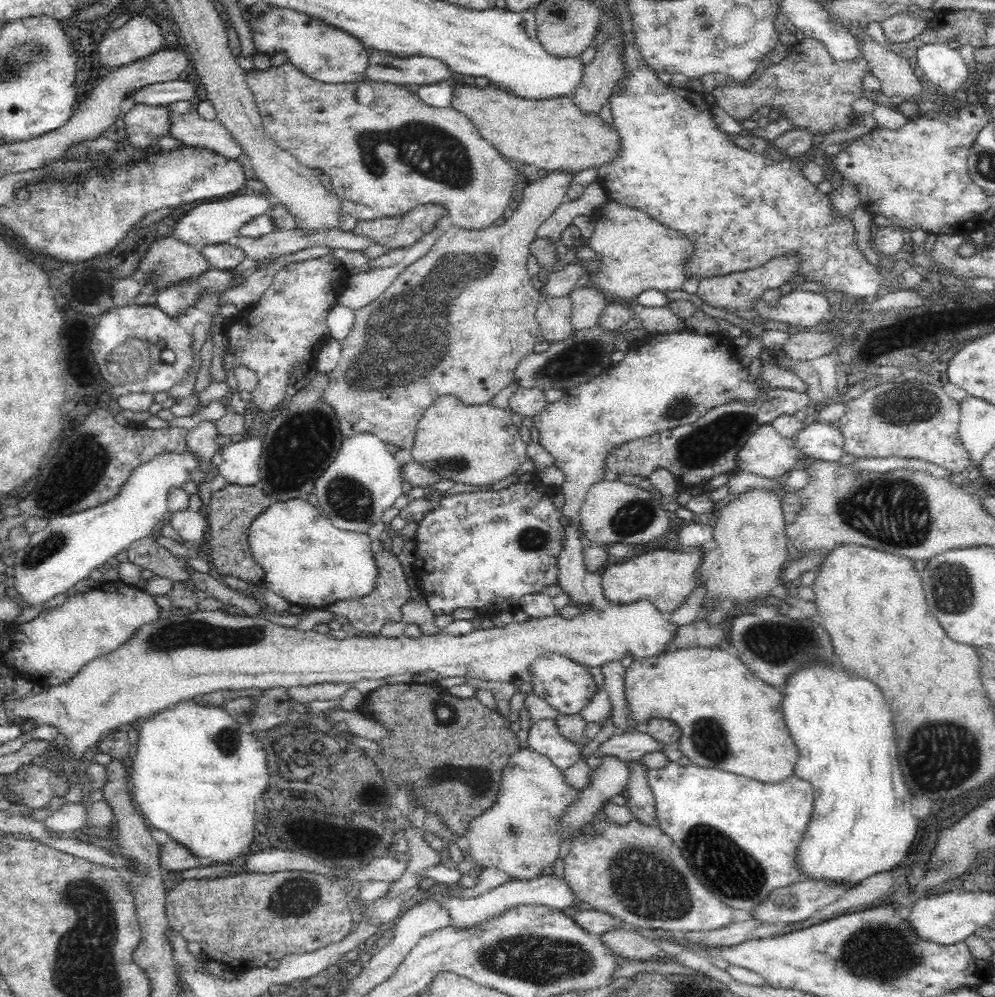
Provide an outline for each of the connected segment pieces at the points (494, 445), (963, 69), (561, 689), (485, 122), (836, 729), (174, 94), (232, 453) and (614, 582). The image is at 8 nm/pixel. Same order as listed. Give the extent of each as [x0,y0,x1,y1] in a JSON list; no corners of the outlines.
[[410,395,527,486],[917,42,970,95],[528,650,602,716],[452,86,624,176],[746,665,917,928],[132,78,203,106],[218,433,263,487],[603,547,706,615]]

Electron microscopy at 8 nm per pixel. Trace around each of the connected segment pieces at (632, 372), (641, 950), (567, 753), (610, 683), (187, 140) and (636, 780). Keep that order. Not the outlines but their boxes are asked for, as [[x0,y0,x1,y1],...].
[[533,328,765,603],[598,927,661,958],[527,721,599,772],[601,661,626,728],[167,111,244,160],[627,761,654,822]]

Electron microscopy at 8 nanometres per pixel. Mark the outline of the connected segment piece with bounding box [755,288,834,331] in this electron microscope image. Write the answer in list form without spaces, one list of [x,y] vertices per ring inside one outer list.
[[[795,288],[780,299],[773,311],[762,300],[756,303],[755,308],[763,318],[786,322],[800,331],[822,329],[824,322],[834,315],[825,294]]]

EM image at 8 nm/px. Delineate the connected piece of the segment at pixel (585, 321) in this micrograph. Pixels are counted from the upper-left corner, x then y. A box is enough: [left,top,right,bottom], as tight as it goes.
[570,287,608,331]

